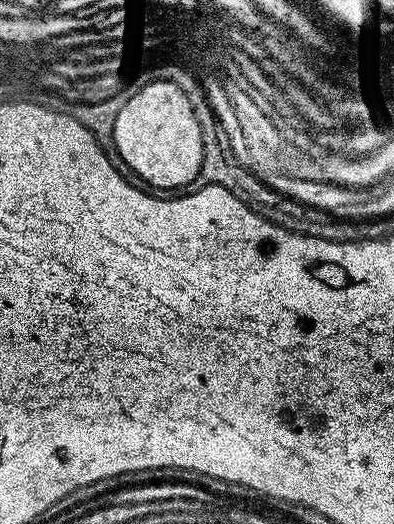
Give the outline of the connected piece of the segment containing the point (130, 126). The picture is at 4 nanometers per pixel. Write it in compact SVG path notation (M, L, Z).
M149 81L119 110L113 125L113 145L133 170L153 187L175 188L199 177L202 166L202 132L187 97L176 84Z

